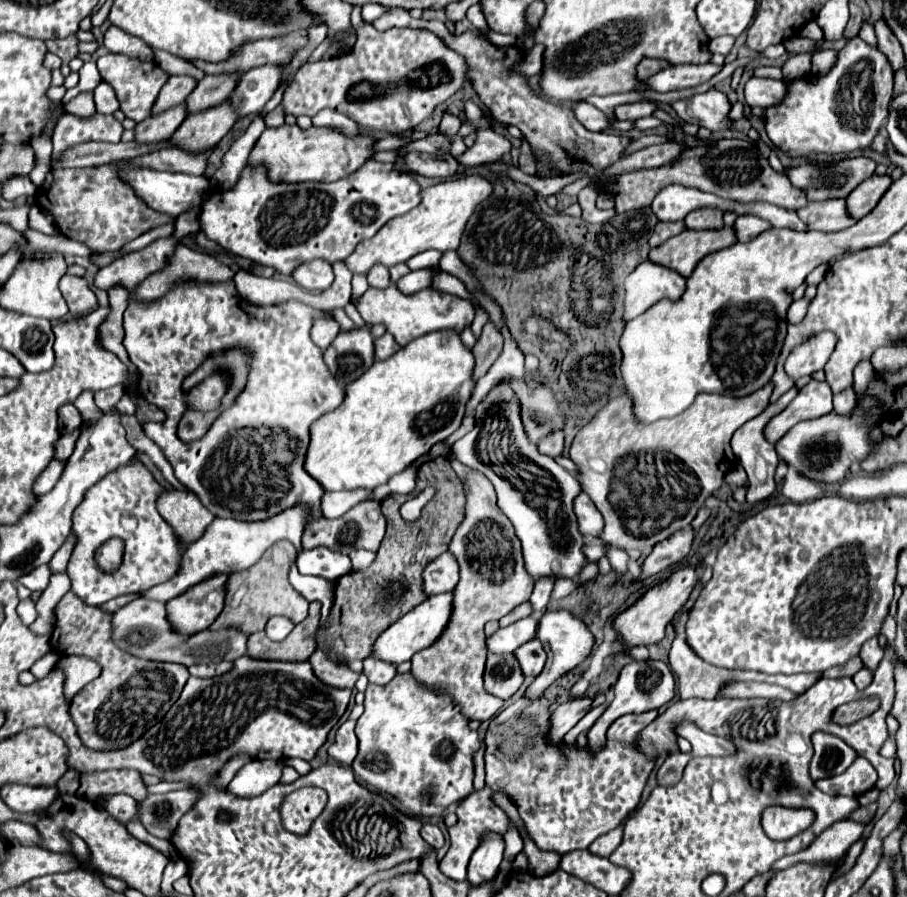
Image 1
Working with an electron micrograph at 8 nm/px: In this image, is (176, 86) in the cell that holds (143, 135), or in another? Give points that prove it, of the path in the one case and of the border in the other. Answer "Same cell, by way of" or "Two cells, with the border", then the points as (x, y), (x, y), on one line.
Two cells, with the border (152, 114), (161, 113), (161, 111), (167, 110), (168, 108), (174, 107), (175, 105), (179, 105), (179, 103), (183, 103), (183, 101), (186, 101)

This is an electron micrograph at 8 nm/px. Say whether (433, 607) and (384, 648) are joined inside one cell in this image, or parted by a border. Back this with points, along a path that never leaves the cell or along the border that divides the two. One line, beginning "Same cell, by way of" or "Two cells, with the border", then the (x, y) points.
Same cell, by way of (413, 632)

